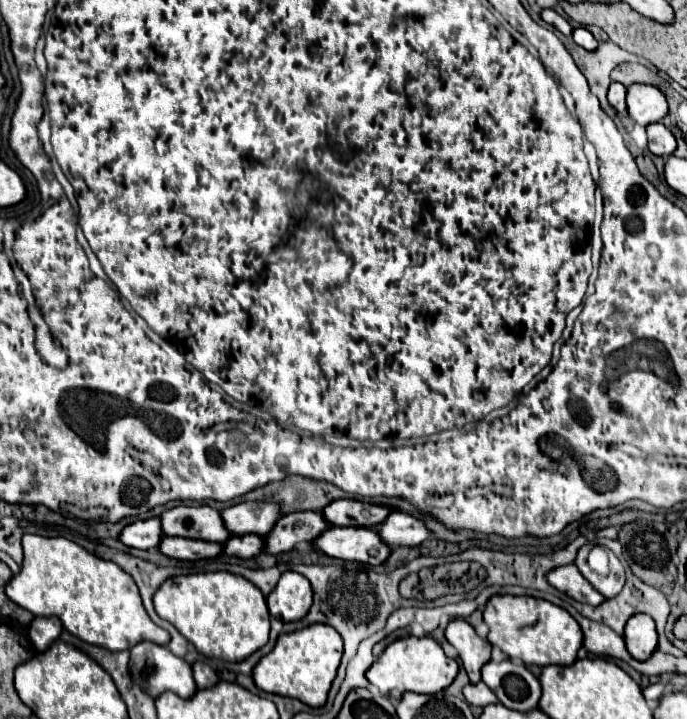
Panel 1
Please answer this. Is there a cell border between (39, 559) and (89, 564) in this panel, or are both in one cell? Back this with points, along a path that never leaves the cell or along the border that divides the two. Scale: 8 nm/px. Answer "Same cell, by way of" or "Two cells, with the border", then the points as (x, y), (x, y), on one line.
Same cell, by way of (40, 558)

